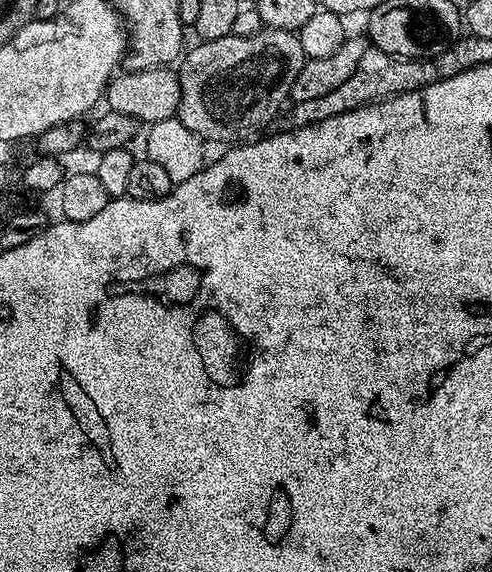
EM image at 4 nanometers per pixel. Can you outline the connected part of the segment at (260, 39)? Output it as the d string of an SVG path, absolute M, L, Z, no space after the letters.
M264 27L255 35L199 41L190 49L191 46L182 54L181 64L177 69L181 87L177 116L181 123L185 123L185 127L189 127L189 131L193 131L207 143L243 143L263 131L258 129L265 128L270 123L271 116L282 107L283 100L286 102L290 98L293 79L297 79L305 60L298 36L290 29Z

